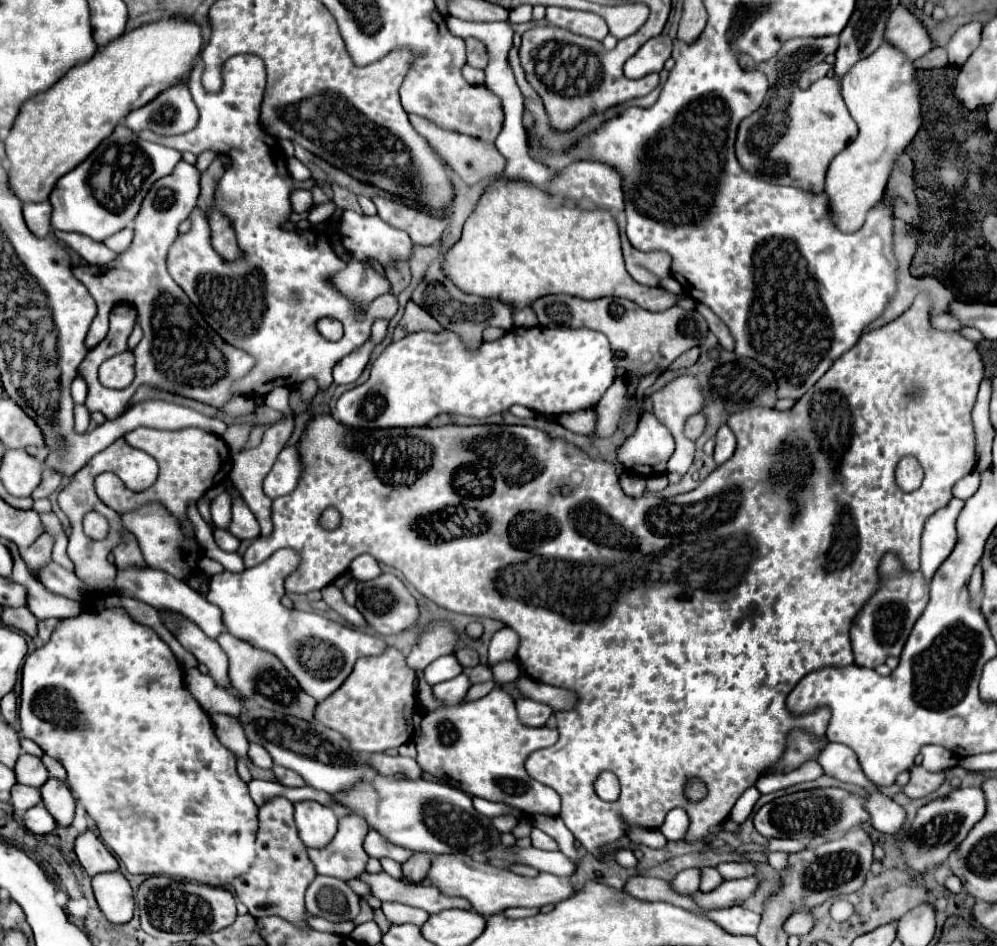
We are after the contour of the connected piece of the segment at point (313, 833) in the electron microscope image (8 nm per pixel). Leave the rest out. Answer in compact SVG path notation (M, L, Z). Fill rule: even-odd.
M316 801L294 803L294 819L300 831L300 839L310 849L322 849L334 839L338 829L338 817L334 809Z

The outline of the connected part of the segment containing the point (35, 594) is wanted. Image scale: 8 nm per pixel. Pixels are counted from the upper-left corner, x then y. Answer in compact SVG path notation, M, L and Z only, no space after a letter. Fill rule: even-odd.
M12 555L12 559L14 559L12 579L28 589L26 607L34 613L36 619L50 619L50 617L66 619L66 617L76 617L82 611L82 603L50 593L36 577L32 577L20 555Z

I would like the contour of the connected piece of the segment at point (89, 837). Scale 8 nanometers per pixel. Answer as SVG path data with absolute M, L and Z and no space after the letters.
M86 831L78 835L74 851L78 855L78 861L82 863L82 867L86 869L90 877L118 869L116 857L106 849L106 845L98 839L94 831Z

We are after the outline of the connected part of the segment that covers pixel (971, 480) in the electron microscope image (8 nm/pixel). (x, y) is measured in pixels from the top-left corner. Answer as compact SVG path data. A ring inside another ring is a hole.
M976 470L972 473L969 473L954 485L954 489L952 489L952 495L954 497L958 497L958 499L968 499L968 497L972 497L980 486L980 474Z

